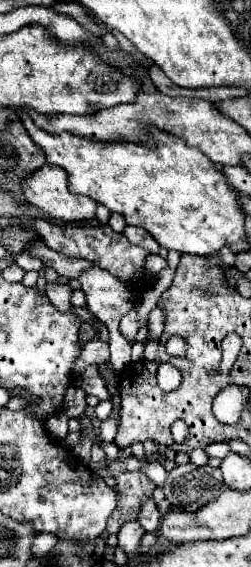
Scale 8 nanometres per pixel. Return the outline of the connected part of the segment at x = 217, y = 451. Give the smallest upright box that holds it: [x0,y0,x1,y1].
[205,443,231,459]

